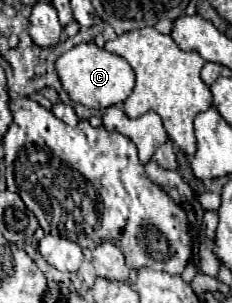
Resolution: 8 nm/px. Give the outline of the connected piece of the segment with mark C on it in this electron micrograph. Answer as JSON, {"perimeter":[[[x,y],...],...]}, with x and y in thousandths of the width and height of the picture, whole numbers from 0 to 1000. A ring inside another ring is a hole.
{"perimeter":[[[401,135],[341,142],[315,162],[280,168],[246,195],[246,241],[297,320],[401,360],[453,360],[470,347],[530,347],[530,333],[565,314],[582,287],[582,241],[565,215],[530,188],[418,155]]]}

